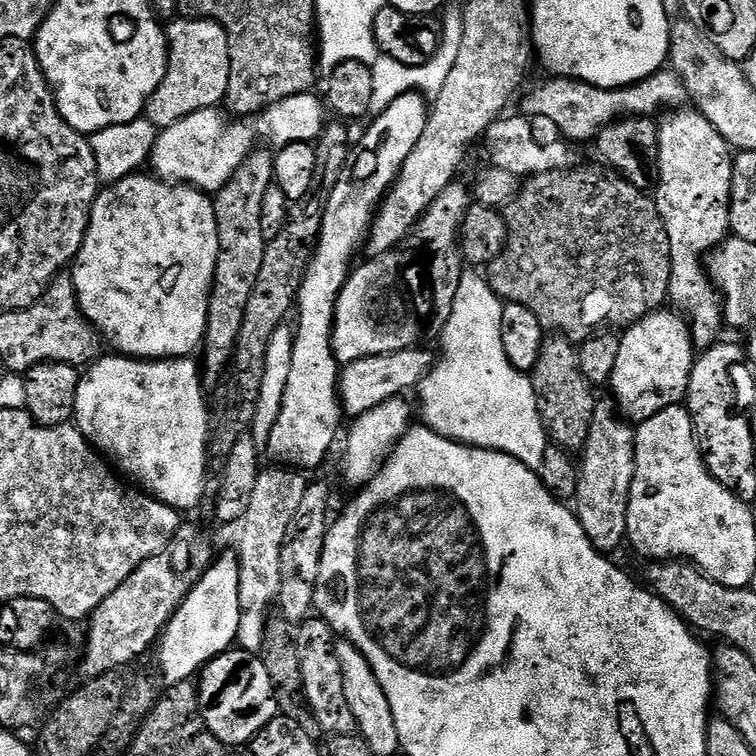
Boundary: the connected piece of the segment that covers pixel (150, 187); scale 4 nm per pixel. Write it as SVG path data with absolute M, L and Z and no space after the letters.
M133 174L125 177L124 180L119 180L111 186L105 187L103 191L97 195L92 202L92 210L88 213L88 229L84 231L84 241L80 247L80 253L77 254L74 263L70 268L70 275L72 277L72 284L76 287L76 302L80 305L81 312L84 313L85 320L96 330L101 337L104 336L113 344L115 351L119 355L137 360L170 360L173 358L188 358L193 355L192 351L199 349L204 342L204 331L208 325L208 302L212 295L212 286L216 278L216 258L220 254L220 229L216 223L216 209L213 201L210 199L209 193L202 192L198 188L189 188L187 184L170 184L163 180L153 178L151 175L140 176L142 174Z

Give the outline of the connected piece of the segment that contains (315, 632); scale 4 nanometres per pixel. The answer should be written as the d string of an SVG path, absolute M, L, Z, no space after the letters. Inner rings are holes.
M309 617L302 628L303 637L309 638L310 644L301 655L301 683L302 696L305 705L308 706L312 713L311 717L319 722L323 733L331 736L348 736L357 731L357 722L346 700L344 693L344 679L340 671L340 663L333 654L333 645L325 639L331 637L331 629L319 617Z

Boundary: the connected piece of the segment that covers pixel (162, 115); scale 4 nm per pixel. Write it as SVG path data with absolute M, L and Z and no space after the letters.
M177 18L165 27L169 48L163 82L146 106L146 116L158 130L188 117L198 110L217 107L228 93L228 36L212 20Z

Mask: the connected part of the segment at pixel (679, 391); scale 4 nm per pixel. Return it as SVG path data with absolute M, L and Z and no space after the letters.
M657 310L650 312L635 324L623 329L624 337L619 337L614 358L614 370L610 381L610 389L616 395L616 404L634 422L654 418L662 410L679 405L685 399L688 388L688 378L694 363L694 341L689 325L683 324L672 312Z

